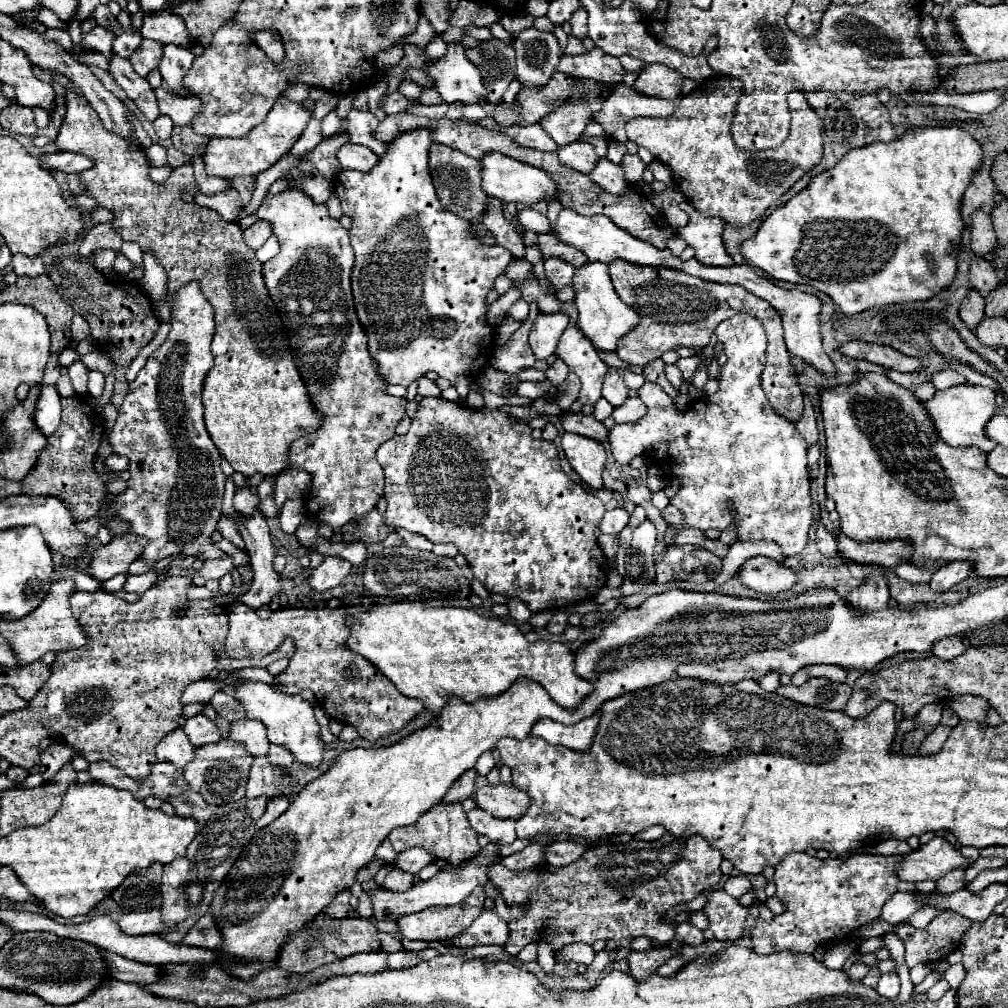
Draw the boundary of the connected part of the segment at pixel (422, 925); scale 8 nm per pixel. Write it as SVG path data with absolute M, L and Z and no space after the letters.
M477 886L475 892L455 906L435 906L421 912L401 916L397 920L403 938L407 940L453 940L465 928L473 924L473 920L481 914L481 902L485 900L483 886Z

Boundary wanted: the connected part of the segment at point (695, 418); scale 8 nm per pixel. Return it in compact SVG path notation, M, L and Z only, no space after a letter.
M737 314L723 320L715 330L717 340L723 344L727 362L721 366L719 389L713 396L697 398L687 412L677 410L675 402L655 382L645 382L638 390L640 399L647 404L647 416L633 422L633 432L609 438L613 458L619 464L629 464L635 456L647 456L657 462L661 472L679 482L677 494L671 504L685 516L685 528L697 530L725 530L743 520L743 542L773 540L783 550L783 556L795 556L807 544L807 530L811 526L811 496L807 474L807 444L795 430L795 424L781 420L761 390L761 368L765 366L767 336L763 324L749 316Z

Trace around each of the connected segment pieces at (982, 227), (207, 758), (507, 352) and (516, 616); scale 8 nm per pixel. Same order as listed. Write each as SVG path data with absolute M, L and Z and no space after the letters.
M975 210L971 216L971 250L977 256L985 256L995 246L997 246L997 238L989 214L983 210Z
M225 738L219 744L205 744L195 748L193 760L183 768L183 778L189 784L189 788L199 792L209 804L217 804L217 806L231 804L245 796L245 784L247 784L251 762L253 756L245 752L243 744Z
M531 302L531 308L529 308L529 316L527 320L521 324L521 328L509 338L509 342L503 346L503 348L497 348L495 354L493 354L493 360L491 360L491 366L501 370L501 372L517 372L521 368L531 368L535 364L535 356L531 352L531 346L527 342L529 338L529 330L531 330L531 324L533 320L539 316L539 308L537 308L537 302Z
M509 598L507 602L507 608L509 608L509 616L515 620L515 622L527 622L529 616L531 616L531 610L527 608L527 604L521 600L521 598Z

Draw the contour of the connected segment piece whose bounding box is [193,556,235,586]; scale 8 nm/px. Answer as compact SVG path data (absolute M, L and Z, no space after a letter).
M221 556L221 558L217 558L217 560L205 560L203 568L201 568L199 572L195 572L193 584L203 586L207 580L213 580L213 578L219 580L221 576L225 576L225 574L231 572L233 568L235 568L235 564L233 564L233 558L231 558L231 556Z

